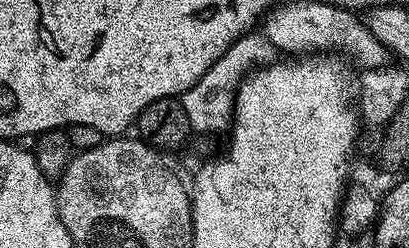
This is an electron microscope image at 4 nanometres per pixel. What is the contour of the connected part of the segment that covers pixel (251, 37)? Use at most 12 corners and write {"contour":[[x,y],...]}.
{"contour":[[241,35],[180,96],[192,132],[225,132],[237,88],[275,48]]}

